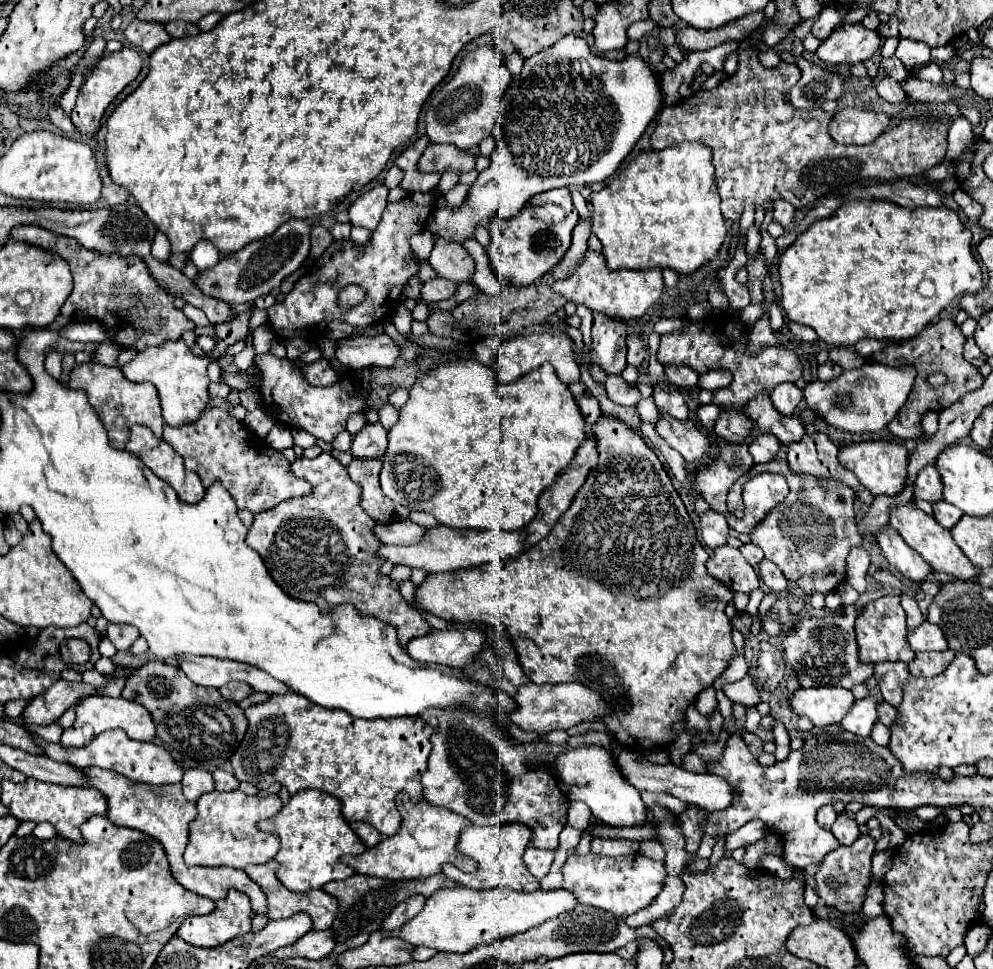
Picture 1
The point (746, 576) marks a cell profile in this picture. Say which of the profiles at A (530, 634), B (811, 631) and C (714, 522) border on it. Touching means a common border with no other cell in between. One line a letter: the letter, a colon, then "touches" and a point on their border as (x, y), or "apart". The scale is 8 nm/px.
A: touches (716, 578)
B: apart
C: touches (718, 546)

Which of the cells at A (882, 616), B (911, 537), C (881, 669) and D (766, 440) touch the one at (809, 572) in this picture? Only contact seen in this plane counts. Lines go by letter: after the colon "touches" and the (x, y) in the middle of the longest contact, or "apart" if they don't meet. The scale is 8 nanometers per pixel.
A: apart
B: apart
C: apart
D: touches (765, 462)

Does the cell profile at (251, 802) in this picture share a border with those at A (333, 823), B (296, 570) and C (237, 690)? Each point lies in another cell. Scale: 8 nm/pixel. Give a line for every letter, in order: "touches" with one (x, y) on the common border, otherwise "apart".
A: touches (271, 831)
B: apart
C: apart

